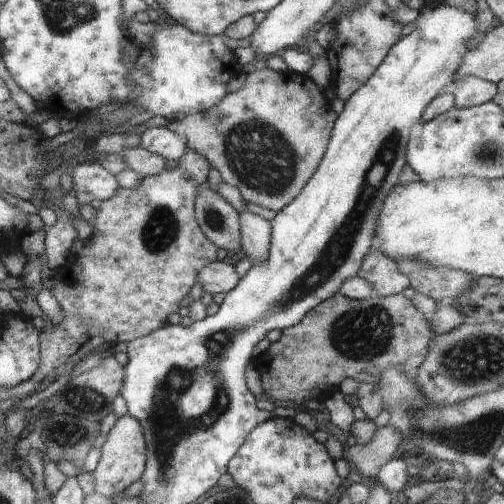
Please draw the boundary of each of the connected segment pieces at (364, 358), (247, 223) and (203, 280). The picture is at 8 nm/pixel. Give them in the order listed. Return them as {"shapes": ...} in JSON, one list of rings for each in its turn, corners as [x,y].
{"shapes":[[[[402,293],[366,300],[336,294],[308,311],[298,324],[281,332],[279,341],[269,346],[270,362],[258,366],[263,397],[302,405],[307,400],[329,397],[344,378],[378,387],[388,368],[414,373],[426,362],[432,342],[426,318],[418,316],[412,300]]],[[[248,209],[240,212],[240,224],[242,225],[242,248],[245,257],[252,263],[266,262],[270,254],[271,246],[271,222]]],[[[220,260],[204,268],[198,280],[204,291],[212,296],[218,293],[230,294],[238,283],[236,267]]]]}

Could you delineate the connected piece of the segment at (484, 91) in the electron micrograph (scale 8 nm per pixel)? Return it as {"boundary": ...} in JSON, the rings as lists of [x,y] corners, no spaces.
{"boundary":[[[464,76],[454,80],[456,107],[470,108],[479,104],[489,103],[498,92],[495,84],[476,76]]]}

